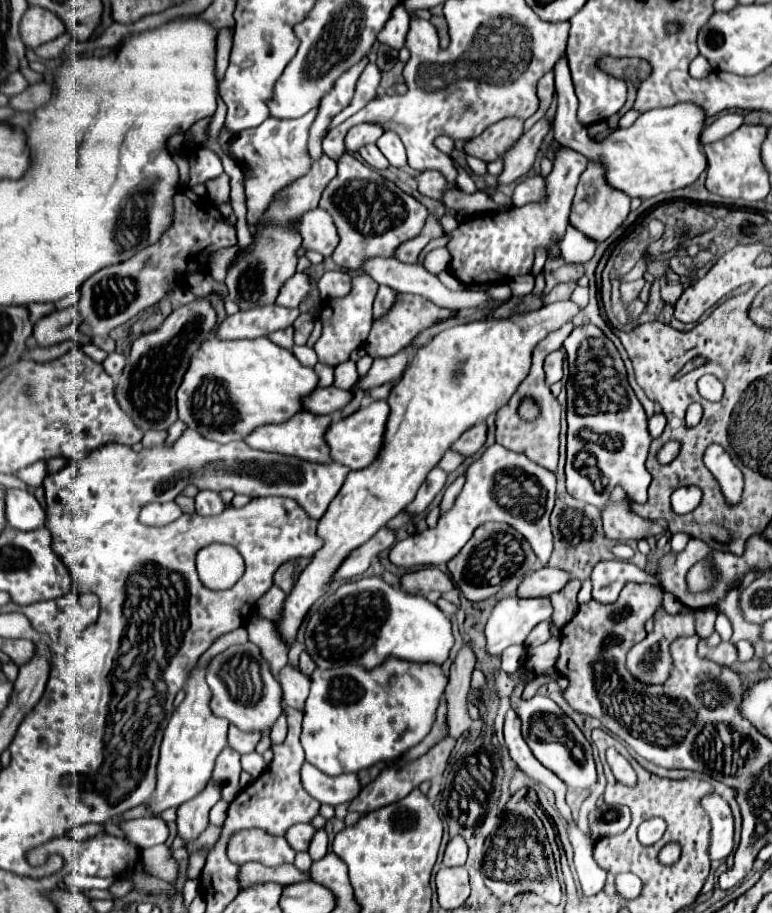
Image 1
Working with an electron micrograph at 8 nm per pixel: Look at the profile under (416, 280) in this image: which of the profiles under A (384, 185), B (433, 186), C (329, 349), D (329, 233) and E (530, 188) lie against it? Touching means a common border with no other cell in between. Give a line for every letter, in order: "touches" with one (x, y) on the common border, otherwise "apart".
A: touches (376, 257)
B: apart
C: touches (372, 277)
D: apart
E: apart

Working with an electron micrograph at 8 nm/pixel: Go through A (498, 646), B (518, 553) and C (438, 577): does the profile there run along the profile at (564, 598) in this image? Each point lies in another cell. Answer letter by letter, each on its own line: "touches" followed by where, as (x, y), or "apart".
A: touches (551, 607)
B: apart
C: apart

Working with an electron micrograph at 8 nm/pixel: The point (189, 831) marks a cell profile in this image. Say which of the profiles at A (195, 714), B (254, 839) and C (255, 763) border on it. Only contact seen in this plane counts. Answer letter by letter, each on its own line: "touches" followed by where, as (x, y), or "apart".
A: touches (195, 795)
B: apart
C: apart

